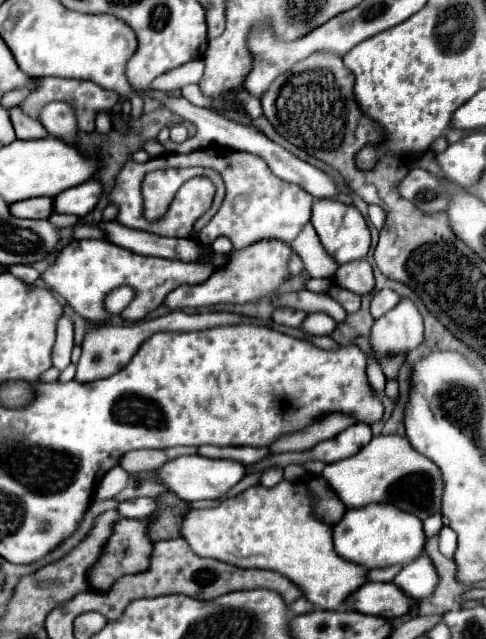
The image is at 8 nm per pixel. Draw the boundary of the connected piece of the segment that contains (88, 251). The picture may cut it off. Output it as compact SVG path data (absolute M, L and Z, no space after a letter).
M83 239L65 245L55 257L53 265L49 265L41 277L47 283L47 287L51 287L57 295L61 295L87 321L103 321L105 293L113 291L115 287L129 285L137 291L137 297L123 311L121 317L127 321L141 321L151 311L155 311L175 287L183 283L203 283L203 279L197 277L207 279L211 273L213 273L213 265L209 259L183 263L161 257L143 257L123 247L115 247L105 239Z

